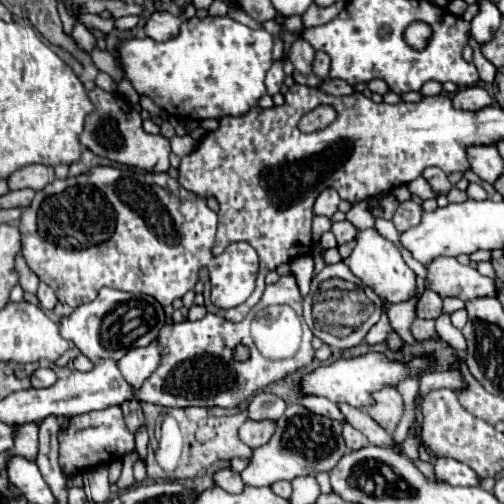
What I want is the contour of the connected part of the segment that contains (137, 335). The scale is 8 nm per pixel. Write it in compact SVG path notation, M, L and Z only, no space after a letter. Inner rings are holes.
M101 288L93 302L77 306L69 318L61 320L61 336L65 340L71 340L81 350L81 354L89 356L89 360L93 362L99 362L99 358L119 360L127 354L127 350L147 346L153 338L157 338L163 324L163 306L153 296Z

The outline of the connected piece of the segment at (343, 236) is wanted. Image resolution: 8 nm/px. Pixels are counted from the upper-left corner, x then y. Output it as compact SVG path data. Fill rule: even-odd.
M349 220L335 222L331 230L333 230L335 238L337 238L337 246L341 246L341 244L345 244L345 242L349 242L349 240L353 240L357 236L357 230L355 230L355 226Z

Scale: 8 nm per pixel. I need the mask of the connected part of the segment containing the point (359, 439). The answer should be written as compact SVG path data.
M351 424L343 426L343 438L345 438L345 444L349 450L359 450L369 444L369 440L359 430L355 430Z

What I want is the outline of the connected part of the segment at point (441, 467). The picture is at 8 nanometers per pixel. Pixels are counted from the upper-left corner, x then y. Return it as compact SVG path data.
M437 458L435 460L435 474L437 480L445 480L453 486L479 486L481 478L477 476L477 472L473 468L469 468L467 464L453 460L453 458Z

